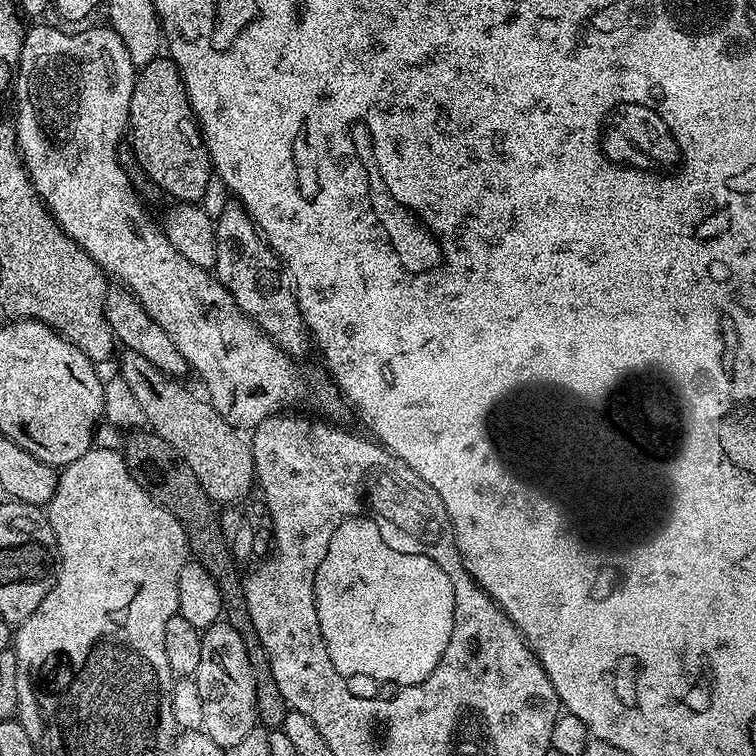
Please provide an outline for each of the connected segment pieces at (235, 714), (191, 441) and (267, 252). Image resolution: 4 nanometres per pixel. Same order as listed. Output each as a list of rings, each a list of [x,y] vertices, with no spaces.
[[[217,622],[211,624],[202,632],[202,659],[198,661],[198,670],[195,674],[195,682],[198,686],[198,695],[202,697],[202,722],[204,723],[202,731],[218,746],[226,750],[231,750],[250,734],[252,728],[257,727],[256,719],[256,673],[250,666],[250,658],[238,630],[226,622]]]
[[[124,350],[119,356],[118,376],[130,386],[142,408],[147,427],[174,446],[186,466],[194,470],[194,478],[198,478],[202,490],[206,490],[213,502],[232,504],[254,488],[254,454],[249,437],[241,429],[226,422],[203,395],[195,396],[190,389],[183,388],[177,377],[158,370],[158,366],[146,362],[142,354]]]
[[[232,202],[222,211],[222,216],[215,220],[216,245],[218,246],[218,258],[214,275],[220,285],[230,293],[234,302],[248,317],[250,317],[262,331],[275,342],[282,351],[287,352],[293,358],[301,358],[310,348],[310,333],[306,322],[302,318],[302,310],[296,301],[296,289],[292,287],[286,269],[276,251],[268,245],[268,241],[260,235],[256,223],[248,217],[248,212],[240,207],[239,203]]]

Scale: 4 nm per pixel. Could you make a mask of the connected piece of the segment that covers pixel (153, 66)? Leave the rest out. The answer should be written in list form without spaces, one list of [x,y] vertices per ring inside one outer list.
[[[167,55],[157,56],[154,62],[137,71],[128,128],[130,136],[132,132],[132,152],[141,170],[166,195],[173,196],[173,201],[200,202],[206,186],[214,178],[212,159],[208,156],[204,134],[192,112],[178,66]]]

